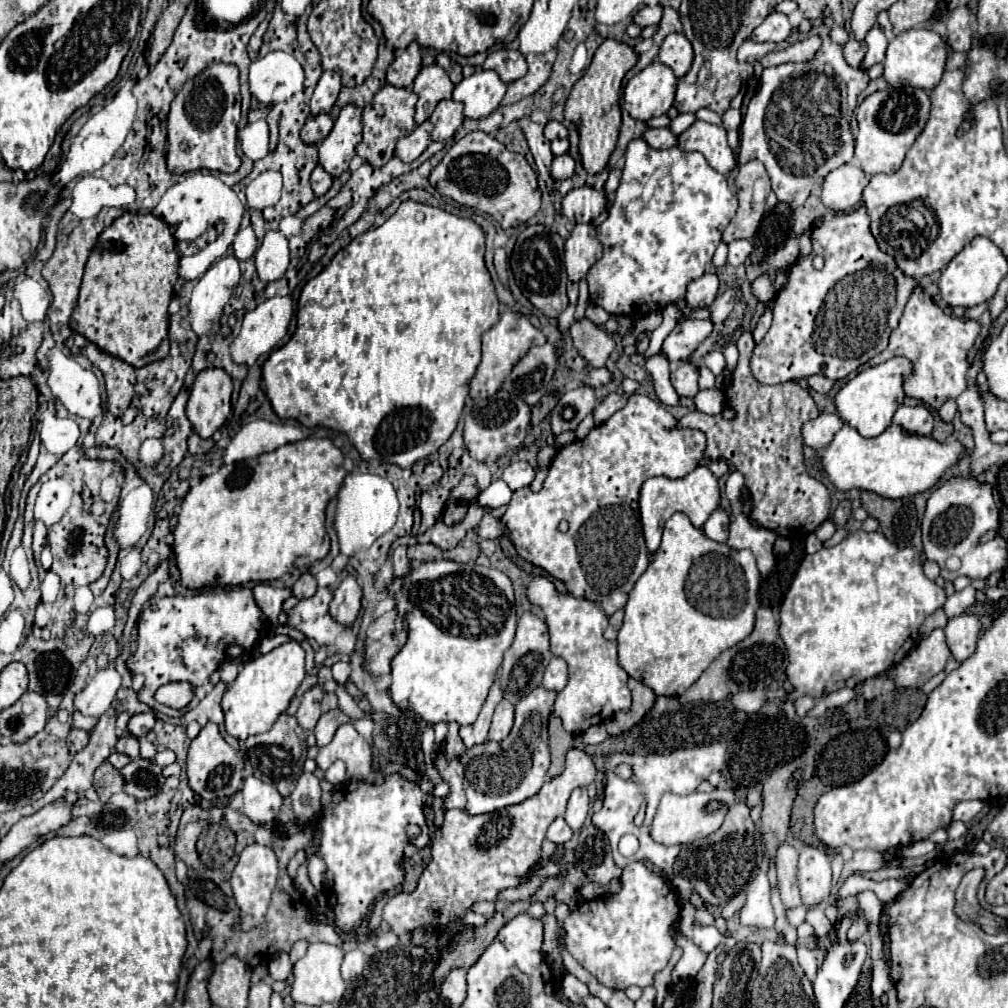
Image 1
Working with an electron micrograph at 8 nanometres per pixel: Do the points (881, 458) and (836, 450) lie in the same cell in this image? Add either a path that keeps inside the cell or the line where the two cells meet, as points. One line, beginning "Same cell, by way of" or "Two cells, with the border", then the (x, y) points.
Same cell, by way of (859, 450)

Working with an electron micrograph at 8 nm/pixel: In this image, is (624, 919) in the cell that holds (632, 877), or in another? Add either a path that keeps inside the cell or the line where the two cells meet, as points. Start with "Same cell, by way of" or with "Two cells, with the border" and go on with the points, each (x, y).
Same cell, by way of (625, 898)

